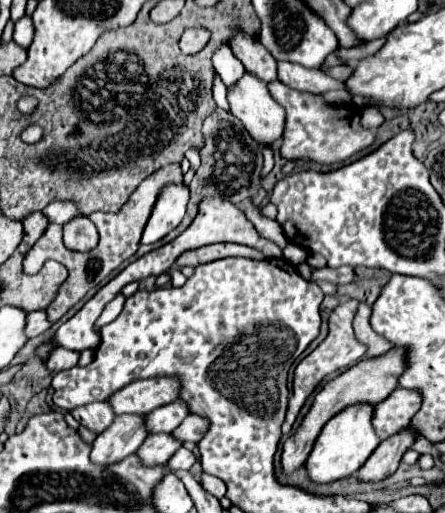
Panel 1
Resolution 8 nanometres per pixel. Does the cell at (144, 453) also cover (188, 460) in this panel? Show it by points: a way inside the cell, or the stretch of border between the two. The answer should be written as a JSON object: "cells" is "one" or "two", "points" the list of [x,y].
{"cells":"two","points":[[165,466],[167,460],[170,459],[170,457],[182,446]]}

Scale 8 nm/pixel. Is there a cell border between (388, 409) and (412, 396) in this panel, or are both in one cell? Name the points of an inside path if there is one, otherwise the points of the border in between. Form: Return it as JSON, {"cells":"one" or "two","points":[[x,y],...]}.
{"cells":"one","points":[[392,413]]}

